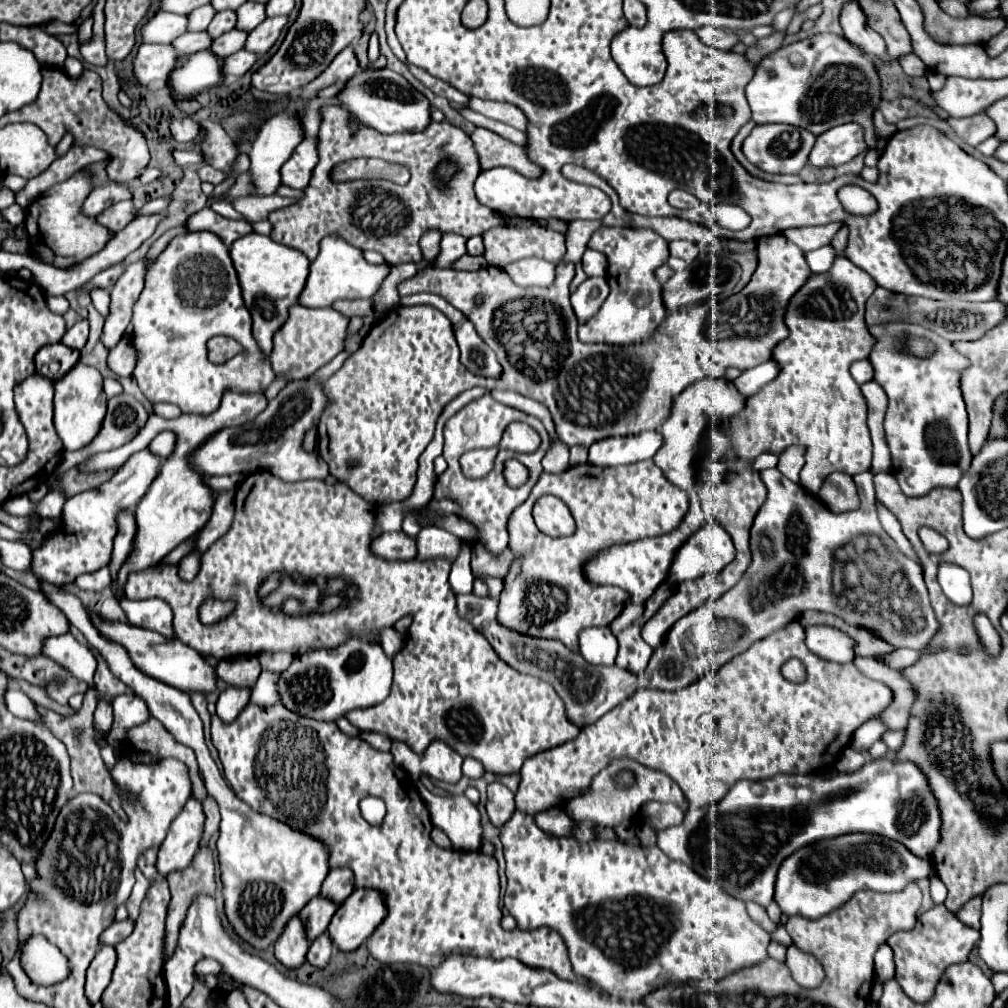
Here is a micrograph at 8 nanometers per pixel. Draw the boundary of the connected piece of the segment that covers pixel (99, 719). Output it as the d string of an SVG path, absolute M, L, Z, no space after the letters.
M98 700L97 708L94 713L94 728L96 733L107 734L113 724L113 708L105 700Z

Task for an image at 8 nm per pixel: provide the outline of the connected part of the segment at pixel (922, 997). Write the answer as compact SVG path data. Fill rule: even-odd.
M933 906L929 912L917 918L913 930L897 932L887 940L887 944L895 952L895 964L897 964L895 980L911 1000L925 1004L931 1000L935 992L935 982L939 982L943 970L951 964L967 962L969 952L977 942L979 942L979 930L959 922L957 916L949 914L945 906Z

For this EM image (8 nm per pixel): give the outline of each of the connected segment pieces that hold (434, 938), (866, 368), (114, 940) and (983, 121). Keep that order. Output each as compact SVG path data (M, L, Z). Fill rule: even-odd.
M249 704L235 722L229 722L225 724L217 714L213 714L211 718L211 742L213 746L217 748L219 752L219 760L223 764L223 774L227 778L227 782L231 784L233 792L243 800L247 802L253 810L261 812L261 814L267 814L271 818L277 818L305 834L311 834L319 840L323 840L329 850L331 850L331 858L329 858L329 868L337 868L337 866L347 866L353 870L355 874L355 886L361 888L361 886L371 886L371 888L377 888L377 890L383 890L383 894L387 896L387 918L383 920L383 924L375 930L375 934L371 934L365 942L369 954L373 958L377 958L379 962L387 962L387 964L395 964L395 962L411 962L411 964L419 964L419 966L425 966L425 968L431 968L431 966L439 966L439 962L443 962L443 958L451 956L451 954L463 954L463 956L489 956L489 958L495 958L495 960L503 960L503 958L515 958L531 968L547 968L551 972L555 972L559 978L565 978L565 980L577 980L577 982L587 982L583 978L577 978L571 970L571 962L567 958L567 948L561 940L561 936L555 932L555 930L547 930L547 928L541 928L541 930L533 930L533 932L521 932L521 930L503 930L499 926L499 920L501 920L501 908L499 908L499 874L497 874L497 860L493 856L487 856L483 854L481 850L477 852L459 852L459 850L445 850L445 848L439 848L435 846L435 842L431 840L431 830L433 830L433 824L431 824L431 818L429 818L429 810L425 806L425 802L421 800L413 780L409 778L409 774L395 766L393 762L393 756L387 754L387 752L381 752L381 750L375 750L371 748L367 742L355 738L355 736L347 736L343 734L335 722L319 722L319 720L311 720L311 718L305 718L297 712L291 712L287 710L283 704L275 704L275 706L257 706L257 704ZM365 796L377 796L385 802L387 806L387 814L385 814L385 820L381 826L371 826L367 820L363 820L361 812L359 812L359 802L365 798Z
M859 360L859 362L853 362L851 364L851 376L857 384L865 384L869 380L873 380L873 366L869 360Z
M133 920L113 922L113 924L101 934L99 942L101 942L101 944L111 944L111 946L115 946L115 944L123 942L123 938L127 938L127 936L131 934L131 930L133 930Z
M983 112L969 118L949 118L947 122L957 132L957 136L971 146L979 146L983 140L995 134L995 122L991 122L991 118Z

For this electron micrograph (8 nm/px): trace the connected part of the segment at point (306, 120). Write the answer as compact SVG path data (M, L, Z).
M313 98L307 103L305 114L303 115L303 124L305 124L305 137L316 137L319 132L321 123L321 108L329 106L329 104L337 104L337 98Z

